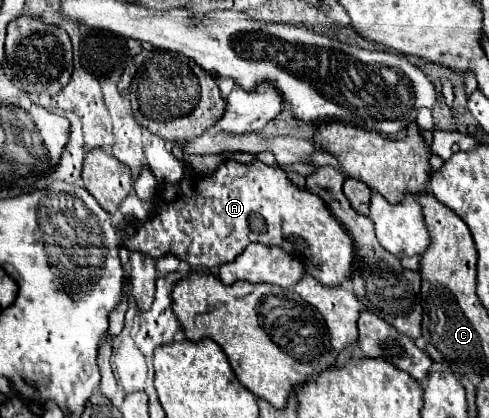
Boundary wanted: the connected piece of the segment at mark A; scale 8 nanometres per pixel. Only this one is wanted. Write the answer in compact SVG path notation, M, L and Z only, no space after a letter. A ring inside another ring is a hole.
M228 160L198 184L184 178L176 194L169 192L167 184L152 216L138 224L136 234L128 240L130 250L142 250L152 258L172 252L190 268L214 268L232 262L250 242L260 242L288 250L304 264L306 274L332 288L352 278L356 244L350 232L328 212L324 200L298 190L278 166L266 166L260 160L252 164Z

